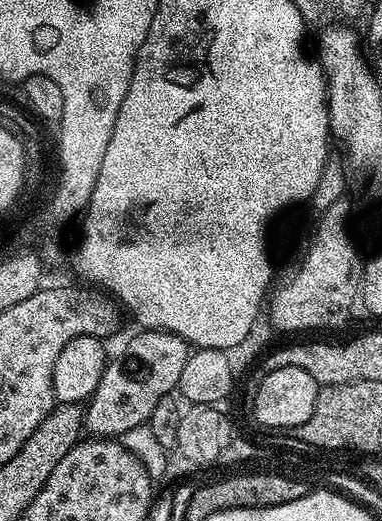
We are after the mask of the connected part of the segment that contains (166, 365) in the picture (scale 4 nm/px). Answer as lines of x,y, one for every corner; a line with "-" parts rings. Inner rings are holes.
141,329
138,335
122,349
121,355
108,360
103,369
103,377
99,377
99,385
93,398
88,400
85,413
84,430
93,437
119,437
127,433
127,429
146,426
155,413
155,405
167,397
167,393
177,390
179,376
183,374
183,365
187,365
187,357
191,354
190,344
177,335
166,331
150,331

